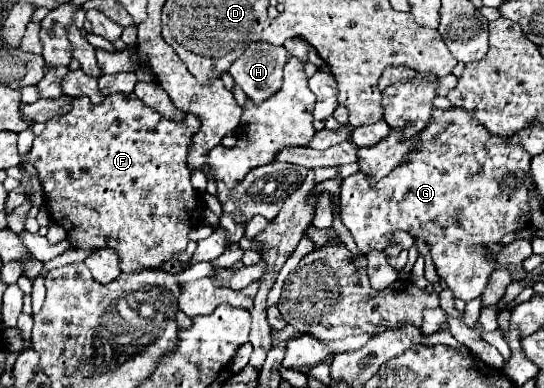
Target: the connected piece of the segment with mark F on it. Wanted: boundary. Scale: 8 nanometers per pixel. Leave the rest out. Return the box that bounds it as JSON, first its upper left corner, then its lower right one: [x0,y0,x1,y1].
[28,93,203,273]

